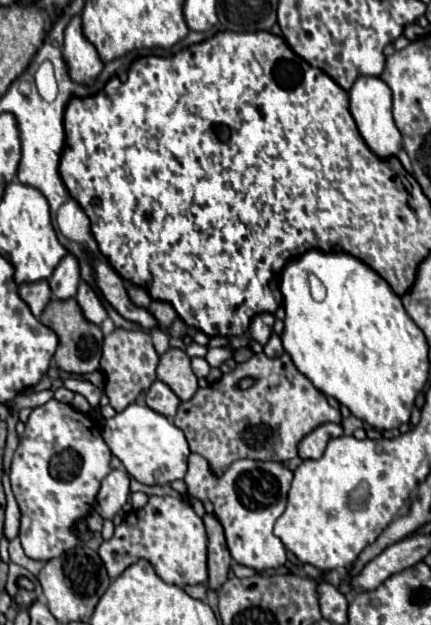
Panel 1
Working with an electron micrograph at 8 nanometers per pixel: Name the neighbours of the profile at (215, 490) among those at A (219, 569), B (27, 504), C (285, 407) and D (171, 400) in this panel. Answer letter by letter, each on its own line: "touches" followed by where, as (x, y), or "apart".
A: touches (224, 536)
B: apart
C: touches (234, 460)
D: apart

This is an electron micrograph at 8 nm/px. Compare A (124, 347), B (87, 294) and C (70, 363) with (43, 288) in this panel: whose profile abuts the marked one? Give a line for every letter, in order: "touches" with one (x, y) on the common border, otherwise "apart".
A: apart
B: apart
C: touches (44, 307)

